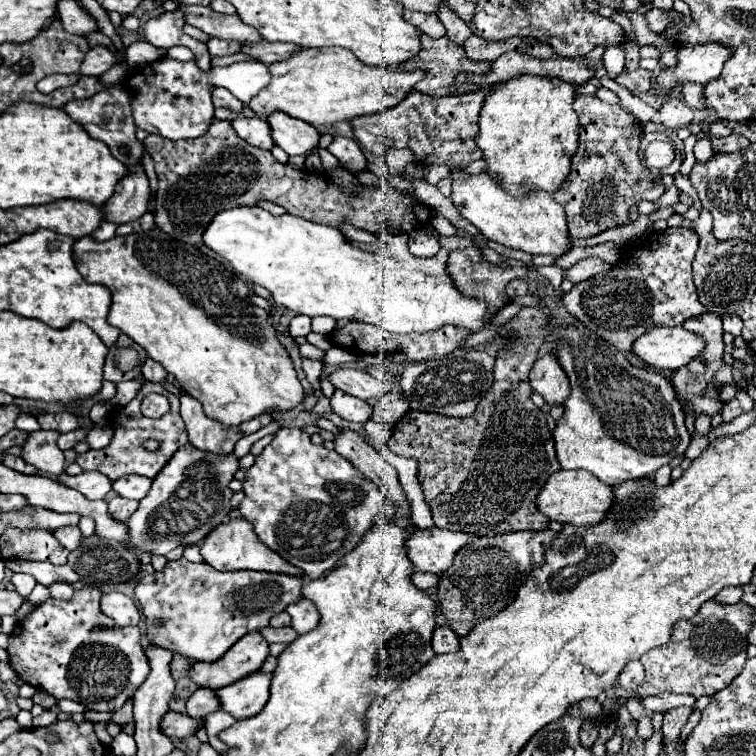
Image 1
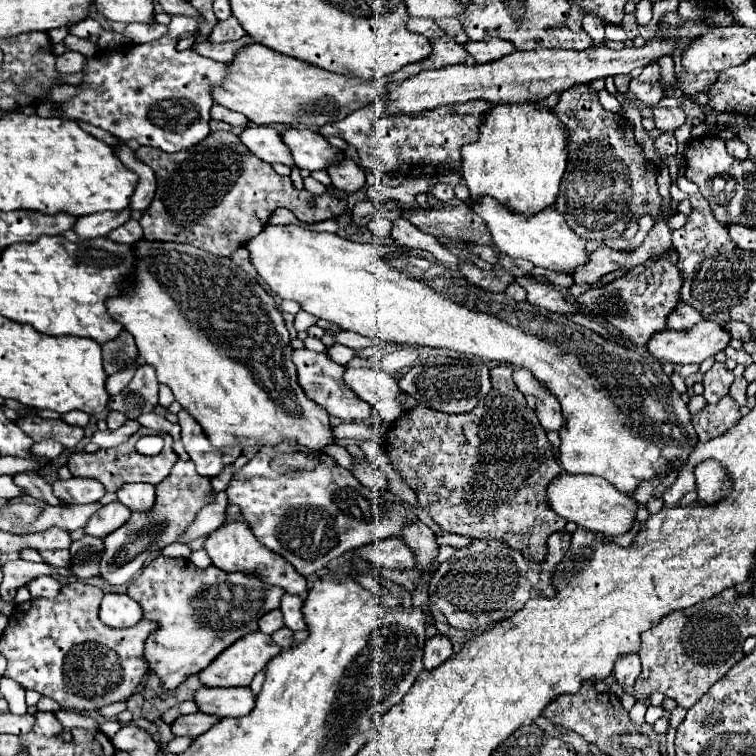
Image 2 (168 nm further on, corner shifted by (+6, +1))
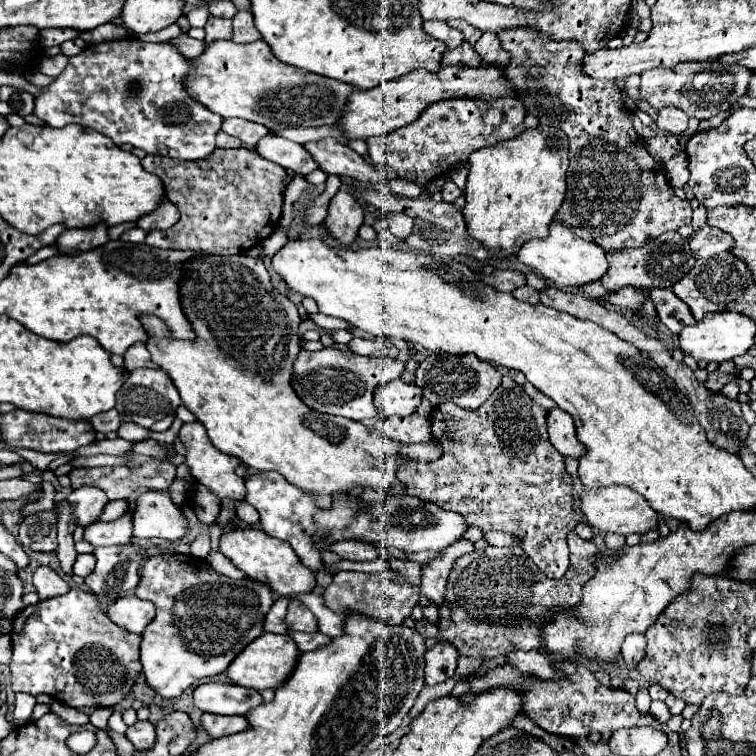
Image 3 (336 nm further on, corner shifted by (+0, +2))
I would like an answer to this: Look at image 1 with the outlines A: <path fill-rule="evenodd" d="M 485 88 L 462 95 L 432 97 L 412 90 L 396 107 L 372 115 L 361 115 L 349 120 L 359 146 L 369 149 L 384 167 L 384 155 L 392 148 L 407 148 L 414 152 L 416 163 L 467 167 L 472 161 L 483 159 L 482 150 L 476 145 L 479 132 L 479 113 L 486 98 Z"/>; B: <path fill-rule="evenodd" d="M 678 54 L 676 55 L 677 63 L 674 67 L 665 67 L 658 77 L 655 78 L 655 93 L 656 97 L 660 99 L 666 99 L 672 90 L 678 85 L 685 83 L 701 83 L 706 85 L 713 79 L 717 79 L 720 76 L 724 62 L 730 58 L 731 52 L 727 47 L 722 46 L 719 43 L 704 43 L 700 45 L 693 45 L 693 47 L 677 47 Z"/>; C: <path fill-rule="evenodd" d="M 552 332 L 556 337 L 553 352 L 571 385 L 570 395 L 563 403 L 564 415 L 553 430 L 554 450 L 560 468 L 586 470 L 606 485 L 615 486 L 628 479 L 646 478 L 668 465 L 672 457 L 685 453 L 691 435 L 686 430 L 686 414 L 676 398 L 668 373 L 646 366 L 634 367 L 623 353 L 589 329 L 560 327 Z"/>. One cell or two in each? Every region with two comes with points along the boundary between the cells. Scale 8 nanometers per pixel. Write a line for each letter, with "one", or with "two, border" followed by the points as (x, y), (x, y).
A: one
B: one
C: one

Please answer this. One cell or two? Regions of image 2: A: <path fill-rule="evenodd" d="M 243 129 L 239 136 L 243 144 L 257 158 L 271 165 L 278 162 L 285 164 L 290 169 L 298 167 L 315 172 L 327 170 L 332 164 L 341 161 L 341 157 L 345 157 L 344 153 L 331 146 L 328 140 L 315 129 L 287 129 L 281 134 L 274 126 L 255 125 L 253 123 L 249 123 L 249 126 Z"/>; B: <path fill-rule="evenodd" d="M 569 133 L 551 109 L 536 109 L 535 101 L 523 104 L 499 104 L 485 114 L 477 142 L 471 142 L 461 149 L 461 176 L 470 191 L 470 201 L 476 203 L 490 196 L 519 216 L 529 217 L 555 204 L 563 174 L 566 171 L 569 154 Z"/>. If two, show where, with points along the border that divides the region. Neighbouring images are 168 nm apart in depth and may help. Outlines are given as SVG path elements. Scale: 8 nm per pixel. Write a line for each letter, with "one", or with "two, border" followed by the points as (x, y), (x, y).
A: two, border (281, 134), (281, 139), (289, 149), (290, 156), (296, 166)
B: one

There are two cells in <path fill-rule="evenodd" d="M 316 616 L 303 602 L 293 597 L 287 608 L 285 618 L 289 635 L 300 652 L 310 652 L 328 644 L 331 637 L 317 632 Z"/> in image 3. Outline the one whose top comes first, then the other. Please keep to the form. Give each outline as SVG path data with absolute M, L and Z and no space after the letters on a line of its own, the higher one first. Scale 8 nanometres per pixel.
M294 597L290 600L285 618L288 630L315 633L317 632L316 620L316 616L301 600Z
M287 631L300 652L310 652L328 644L331 641L331 637L323 635L323 633L305 633L301 631Z

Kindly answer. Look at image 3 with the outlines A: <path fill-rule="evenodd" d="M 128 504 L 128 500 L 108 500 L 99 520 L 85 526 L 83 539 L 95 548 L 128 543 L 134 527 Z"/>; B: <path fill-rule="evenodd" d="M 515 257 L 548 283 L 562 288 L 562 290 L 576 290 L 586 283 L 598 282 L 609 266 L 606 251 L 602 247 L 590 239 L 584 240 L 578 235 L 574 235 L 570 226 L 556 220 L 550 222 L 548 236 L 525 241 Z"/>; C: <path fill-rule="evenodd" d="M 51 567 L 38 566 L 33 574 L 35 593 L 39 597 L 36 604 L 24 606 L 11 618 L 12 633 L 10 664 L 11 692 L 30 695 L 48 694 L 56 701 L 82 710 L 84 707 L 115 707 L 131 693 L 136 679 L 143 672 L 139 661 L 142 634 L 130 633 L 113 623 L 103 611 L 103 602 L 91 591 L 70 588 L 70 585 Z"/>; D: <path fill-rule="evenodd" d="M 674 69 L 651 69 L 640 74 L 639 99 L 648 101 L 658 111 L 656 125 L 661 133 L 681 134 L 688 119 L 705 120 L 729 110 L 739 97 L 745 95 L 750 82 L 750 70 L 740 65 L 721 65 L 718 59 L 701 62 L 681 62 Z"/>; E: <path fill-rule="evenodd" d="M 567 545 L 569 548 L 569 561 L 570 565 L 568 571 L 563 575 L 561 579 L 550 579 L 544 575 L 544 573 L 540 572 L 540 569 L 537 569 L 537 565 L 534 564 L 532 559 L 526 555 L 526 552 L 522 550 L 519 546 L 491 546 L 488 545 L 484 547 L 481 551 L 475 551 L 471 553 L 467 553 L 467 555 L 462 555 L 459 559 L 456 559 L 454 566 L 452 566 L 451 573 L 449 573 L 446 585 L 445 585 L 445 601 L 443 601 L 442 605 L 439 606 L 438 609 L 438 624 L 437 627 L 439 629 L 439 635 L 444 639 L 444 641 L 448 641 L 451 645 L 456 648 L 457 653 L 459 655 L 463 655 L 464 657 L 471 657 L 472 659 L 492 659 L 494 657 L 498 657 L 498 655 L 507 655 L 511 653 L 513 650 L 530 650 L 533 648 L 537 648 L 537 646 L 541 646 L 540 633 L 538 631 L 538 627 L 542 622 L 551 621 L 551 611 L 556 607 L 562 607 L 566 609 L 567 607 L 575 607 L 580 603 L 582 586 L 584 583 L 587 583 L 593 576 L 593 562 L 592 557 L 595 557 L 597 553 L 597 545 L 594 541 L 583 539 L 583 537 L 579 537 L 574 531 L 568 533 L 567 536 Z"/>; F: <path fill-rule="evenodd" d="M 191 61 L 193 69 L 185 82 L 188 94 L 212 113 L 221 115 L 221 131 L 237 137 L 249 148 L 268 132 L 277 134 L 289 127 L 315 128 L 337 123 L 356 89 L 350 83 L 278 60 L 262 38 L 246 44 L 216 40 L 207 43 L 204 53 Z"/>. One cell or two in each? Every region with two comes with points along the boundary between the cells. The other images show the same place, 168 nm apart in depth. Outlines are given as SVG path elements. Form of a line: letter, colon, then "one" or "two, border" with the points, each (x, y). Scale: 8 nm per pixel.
A: two, border (128, 512), (124, 512), (113, 520), (99, 520)
B: one
C: two, border (71, 588), (64, 594), (39, 600)
D: two, border (659, 110), (665, 106), (672, 105), (682, 109), (688, 118)
E: one
F: two, border (223, 118), (239, 117), (253, 120), (261, 123), (269, 131)

